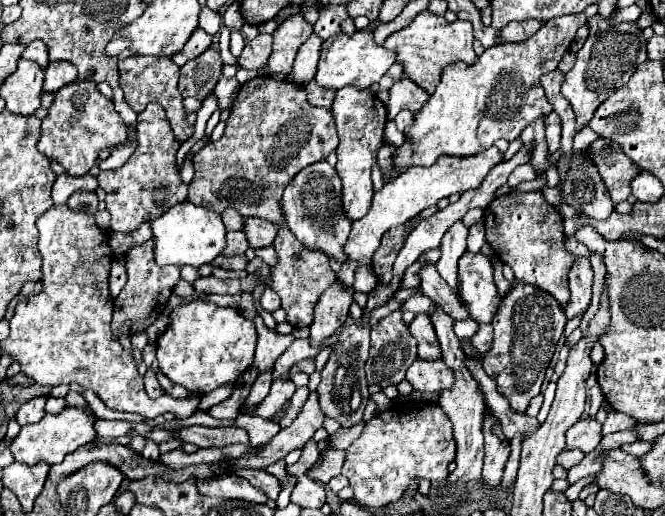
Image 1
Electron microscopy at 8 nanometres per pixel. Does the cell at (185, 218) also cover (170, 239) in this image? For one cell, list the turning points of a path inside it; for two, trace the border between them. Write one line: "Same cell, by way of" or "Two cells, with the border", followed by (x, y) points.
Same cell, by way of (182, 229)

